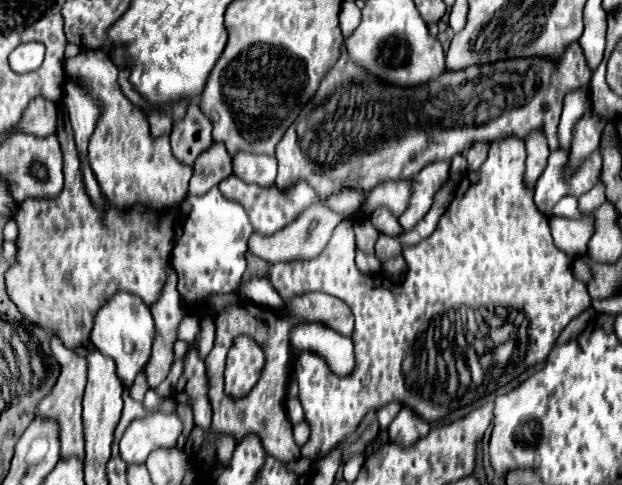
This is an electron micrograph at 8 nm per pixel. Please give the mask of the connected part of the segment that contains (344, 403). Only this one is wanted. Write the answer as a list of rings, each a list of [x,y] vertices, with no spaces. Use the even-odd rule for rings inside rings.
[[[502,138],[500,142],[492,142],[490,152],[488,152],[488,160],[480,166],[480,170],[478,170],[478,172],[468,172],[468,174],[462,178],[462,182],[458,184],[458,190],[456,190],[456,196],[454,196],[454,198],[456,198],[456,210],[454,210],[454,200],[452,200],[450,206],[448,206],[448,210],[446,210],[444,216],[440,218],[436,230],[434,230],[428,238],[424,238],[420,244],[414,244],[414,246],[404,248],[404,260],[406,260],[406,264],[408,264],[408,274],[406,274],[406,278],[404,278],[402,282],[396,282],[396,284],[394,284],[394,282],[390,282],[390,280],[384,278],[384,276],[368,276],[368,274],[362,274],[362,272],[356,268],[356,264],[354,264],[354,246],[356,246],[356,244],[354,244],[354,228],[352,228],[352,222],[340,222],[340,226],[334,230],[334,236],[330,238],[328,246],[326,246],[326,250],[324,250],[318,258],[312,258],[312,260],[296,260],[296,262],[274,262],[274,264],[268,262],[268,280],[270,280],[270,284],[276,288],[276,292],[282,296],[284,302],[286,302],[286,300],[292,300],[294,296],[302,296],[302,294],[306,294],[306,292],[316,292],[316,290],[318,290],[318,292],[326,292],[326,294],[334,294],[336,298],[342,298],[342,300],[352,308],[352,314],[354,314],[354,320],[356,320],[354,332],[352,332],[356,366],[354,366],[354,372],[352,372],[352,374],[348,374],[348,376],[338,376],[338,374],[334,374],[334,372],[330,370],[328,362],[326,362],[322,356],[318,356],[318,354],[314,354],[314,352],[308,352],[308,350],[302,352],[302,364],[300,364],[300,358],[296,360],[294,370],[296,370],[296,380],[298,380],[298,386],[300,386],[300,402],[302,402],[302,408],[304,408],[304,414],[306,414],[306,422],[310,424],[310,440],[302,446],[302,456],[304,456],[304,458],[308,458],[308,460],[318,460],[318,458],[326,456],[330,450],[334,450],[338,444],[344,444],[344,440],[348,440],[348,438],[358,430],[362,418],[364,418],[368,412],[380,410],[380,408],[386,406],[388,402],[400,402],[402,406],[410,406],[412,412],[414,412],[416,416],[420,416],[422,420],[426,420],[426,422],[436,422],[436,420],[446,418],[450,412],[454,412],[454,410],[458,410],[458,408],[462,408],[462,406],[468,406],[468,404],[472,404],[474,400],[478,400],[478,398],[486,396],[488,392],[496,390],[496,384],[490,384],[488,374],[482,376],[482,382],[474,382],[474,378],[472,378],[472,366],[470,366],[470,362],[466,360],[466,352],[464,352],[464,348],[462,348],[462,338],[468,338],[468,336],[470,336],[470,334],[468,334],[468,328],[482,328],[482,326],[484,326],[484,328],[492,328],[490,334],[500,336],[500,338],[498,338],[500,342],[504,342],[504,340],[516,340],[516,338],[518,338],[518,342],[516,342],[516,354],[522,354],[522,356],[516,356],[516,358],[512,360],[512,354],[514,354],[514,352],[510,352],[508,364],[506,364],[506,366],[508,366],[508,368],[506,368],[506,380],[512,380],[512,378],[516,378],[516,376],[522,372],[522,368],[526,370],[526,368],[530,368],[530,366],[534,366],[534,364],[538,364],[538,362],[544,362],[546,356],[550,354],[550,350],[552,350],[552,346],[554,346],[558,334],[564,330],[564,326],[566,326],[572,318],[576,318],[580,312],[584,312],[586,308],[589,308],[591,305],[591,297],[586,284],[580,282],[580,280],[576,280],[576,278],[572,276],[572,260],[570,260],[562,250],[558,250],[558,248],[554,246],[548,216],[544,216],[544,214],[540,214],[540,210],[536,210],[536,204],[534,204],[534,198],[532,198],[532,190],[534,190],[534,188],[524,186],[524,162],[526,162],[526,142],[524,142],[524,140],[520,140],[520,138]],[[520,358],[524,358],[524,366],[522,366]],[[442,360],[448,362],[448,364],[446,364],[446,370],[442,370]]]

